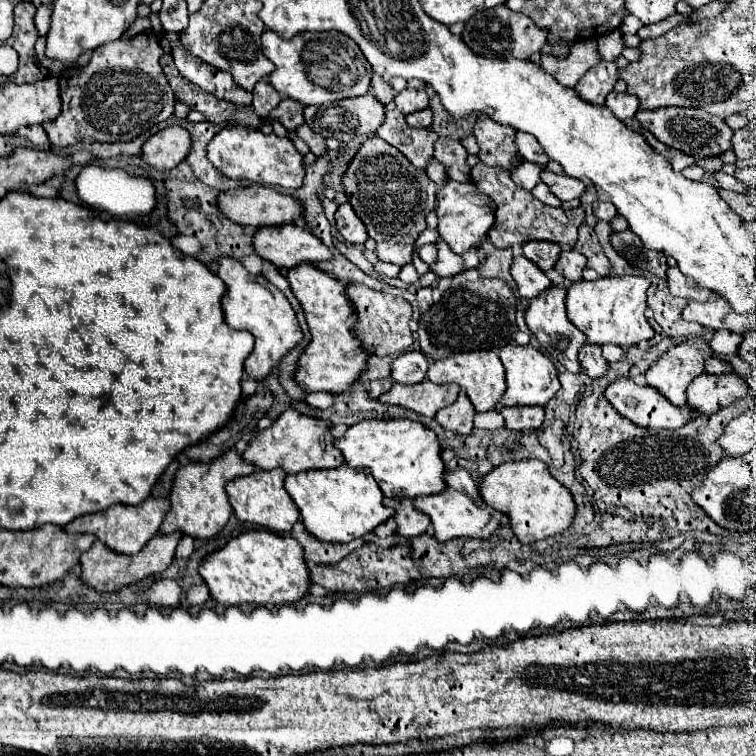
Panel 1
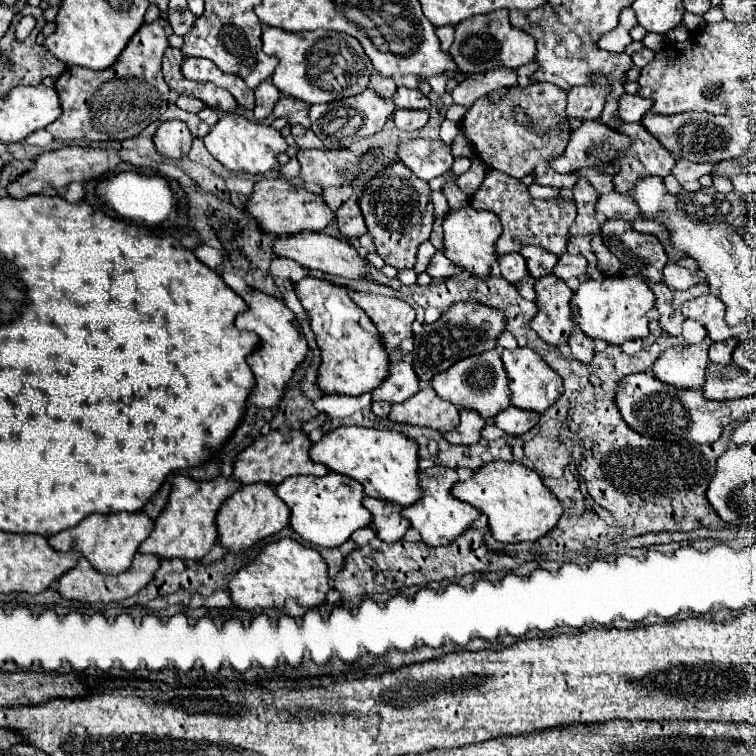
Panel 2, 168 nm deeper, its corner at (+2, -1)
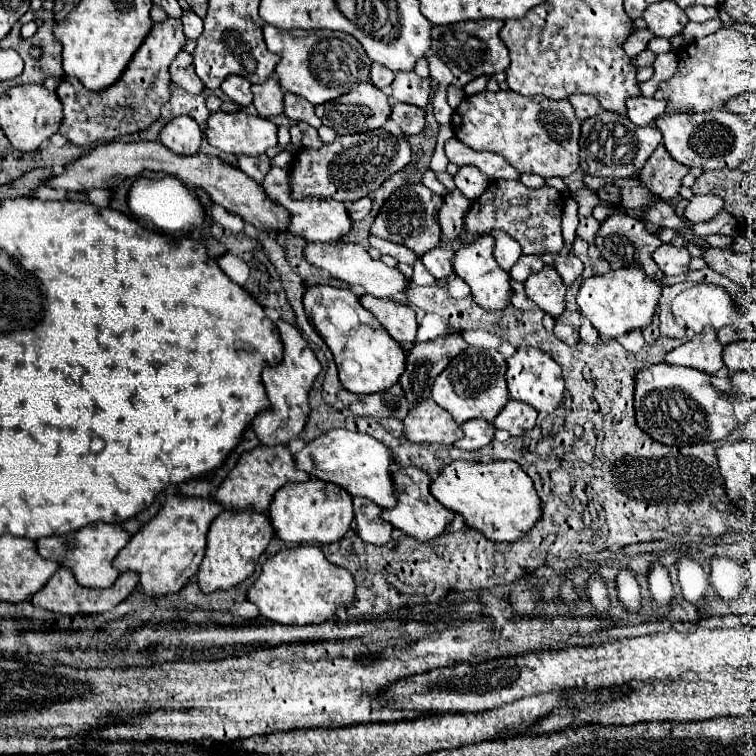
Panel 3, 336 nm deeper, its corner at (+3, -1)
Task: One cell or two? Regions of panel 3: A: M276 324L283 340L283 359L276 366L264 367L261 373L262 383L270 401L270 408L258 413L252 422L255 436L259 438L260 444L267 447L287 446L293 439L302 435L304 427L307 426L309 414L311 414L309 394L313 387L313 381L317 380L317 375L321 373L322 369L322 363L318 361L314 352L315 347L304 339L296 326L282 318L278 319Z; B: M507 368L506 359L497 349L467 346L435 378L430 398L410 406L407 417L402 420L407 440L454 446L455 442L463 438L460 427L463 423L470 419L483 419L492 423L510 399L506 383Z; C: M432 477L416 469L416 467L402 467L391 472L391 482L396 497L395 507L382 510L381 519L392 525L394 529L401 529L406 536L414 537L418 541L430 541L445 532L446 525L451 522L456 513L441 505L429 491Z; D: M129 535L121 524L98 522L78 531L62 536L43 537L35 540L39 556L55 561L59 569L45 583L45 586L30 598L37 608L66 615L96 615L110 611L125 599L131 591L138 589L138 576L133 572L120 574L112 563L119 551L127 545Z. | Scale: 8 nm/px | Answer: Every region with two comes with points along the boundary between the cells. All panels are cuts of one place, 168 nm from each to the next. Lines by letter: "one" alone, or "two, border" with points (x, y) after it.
A: one
B: two, border (430, 398), (442, 406), (459, 426)
C: one
D: two, border (59, 566), (65, 566), (79, 584), (88, 588), (108, 587), (120, 574)

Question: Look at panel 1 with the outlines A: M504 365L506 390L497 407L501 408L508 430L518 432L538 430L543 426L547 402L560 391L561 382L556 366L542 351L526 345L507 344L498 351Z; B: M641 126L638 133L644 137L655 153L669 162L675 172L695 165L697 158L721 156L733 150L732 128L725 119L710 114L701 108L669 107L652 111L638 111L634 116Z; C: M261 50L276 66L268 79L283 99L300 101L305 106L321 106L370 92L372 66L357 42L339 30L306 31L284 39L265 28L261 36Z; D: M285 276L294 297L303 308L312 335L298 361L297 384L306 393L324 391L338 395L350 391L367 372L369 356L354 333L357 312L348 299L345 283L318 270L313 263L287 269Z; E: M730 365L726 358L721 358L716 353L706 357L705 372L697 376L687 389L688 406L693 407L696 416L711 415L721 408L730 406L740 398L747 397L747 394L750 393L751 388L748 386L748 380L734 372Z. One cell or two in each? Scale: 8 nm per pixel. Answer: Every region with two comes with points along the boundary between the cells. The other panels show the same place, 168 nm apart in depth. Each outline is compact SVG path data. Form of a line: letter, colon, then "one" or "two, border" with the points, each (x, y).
A: two, border (542, 407), (539, 405), (518, 405), (504, 406), (501, 409)
B: two, border (642, 129), (649, 131), (659, 141), (695, 158)
C: one
D: one
E: two, border (705, 371), (715, 374), (732, 371)

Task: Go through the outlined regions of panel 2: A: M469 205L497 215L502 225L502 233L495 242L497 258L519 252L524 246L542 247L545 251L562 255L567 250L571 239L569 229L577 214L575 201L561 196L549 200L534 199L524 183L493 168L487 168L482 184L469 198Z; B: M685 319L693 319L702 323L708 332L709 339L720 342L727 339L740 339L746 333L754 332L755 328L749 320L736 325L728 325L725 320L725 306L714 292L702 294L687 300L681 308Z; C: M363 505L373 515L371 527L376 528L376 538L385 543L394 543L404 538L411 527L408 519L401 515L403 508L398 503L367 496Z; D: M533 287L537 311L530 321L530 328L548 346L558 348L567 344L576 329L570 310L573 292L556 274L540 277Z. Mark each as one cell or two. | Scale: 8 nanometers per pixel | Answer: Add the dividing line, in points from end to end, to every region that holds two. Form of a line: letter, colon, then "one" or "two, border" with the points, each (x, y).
A: one
B: one
C: one
D: one

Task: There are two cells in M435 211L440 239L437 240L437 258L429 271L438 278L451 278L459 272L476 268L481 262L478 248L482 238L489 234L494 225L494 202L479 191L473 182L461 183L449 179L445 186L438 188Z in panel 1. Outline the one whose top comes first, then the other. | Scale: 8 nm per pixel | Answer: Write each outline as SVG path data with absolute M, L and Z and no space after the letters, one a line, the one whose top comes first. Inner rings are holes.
M449 179L445 186L437 191L435 206L438 215L440 239L456 254L465 254L468 250L478 249L482 238L489 234L495 221L495 205L473 182L461 183Z
M441 239L437 240L437 246L437 258L435 258L435 263L429 267L429 271L438 278L451 278L459 272L476 268L481 262L479 250L476 248L460 255L454 253Z

